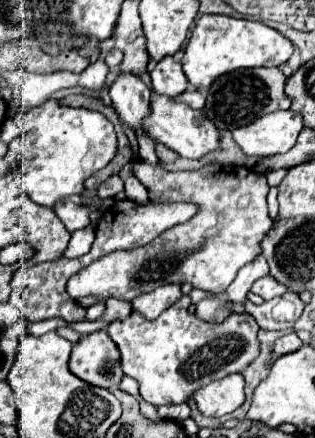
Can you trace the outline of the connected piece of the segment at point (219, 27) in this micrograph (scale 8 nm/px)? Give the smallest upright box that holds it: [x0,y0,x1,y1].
[182,16,294,88]

